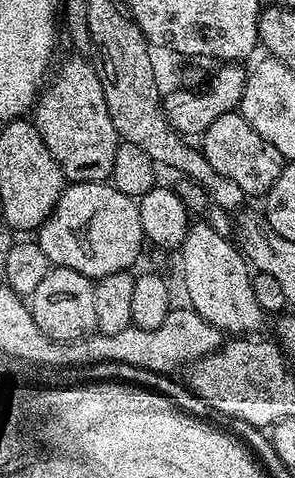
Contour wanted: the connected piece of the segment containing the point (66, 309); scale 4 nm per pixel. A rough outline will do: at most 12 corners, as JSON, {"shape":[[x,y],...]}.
{"shape":[[49,268],[26,297],[55,341],[97,328],[93,278]]}

